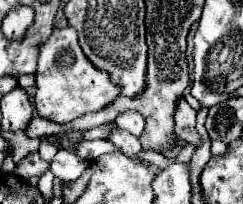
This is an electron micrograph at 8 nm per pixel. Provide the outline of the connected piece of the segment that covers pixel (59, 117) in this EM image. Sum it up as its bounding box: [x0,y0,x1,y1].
[33,27,121,123]

